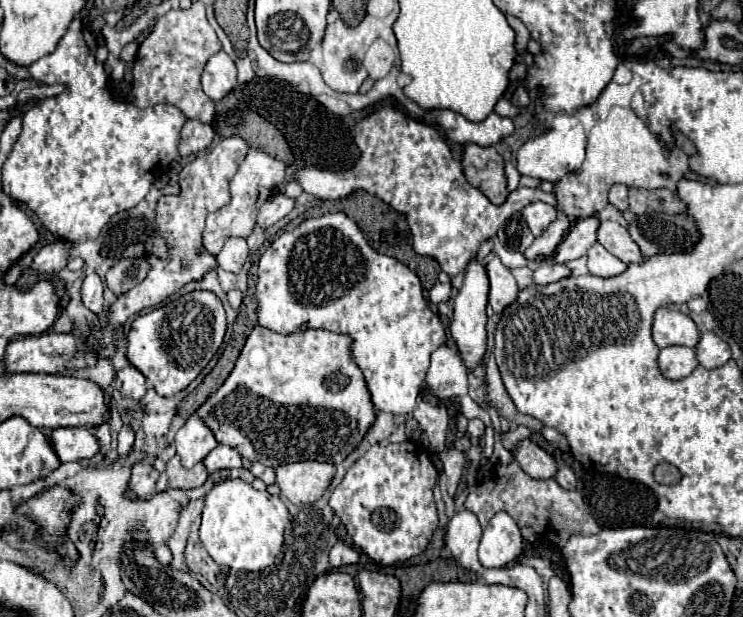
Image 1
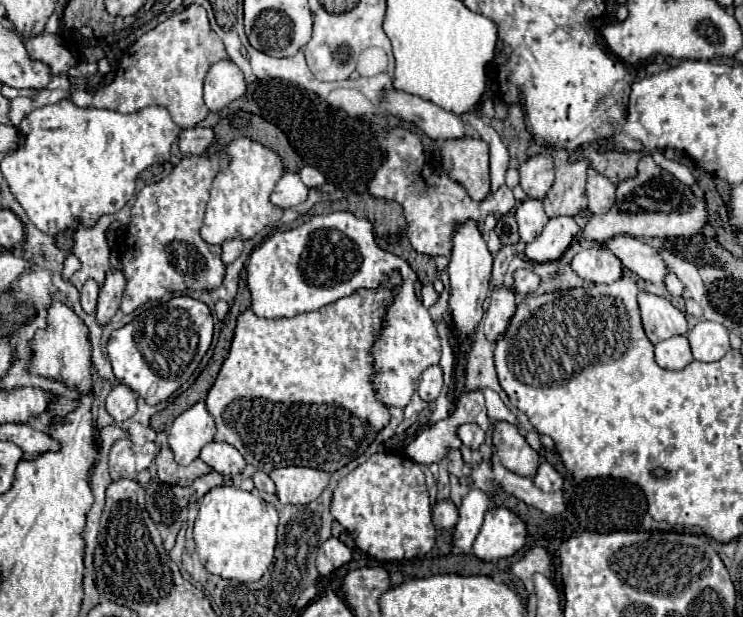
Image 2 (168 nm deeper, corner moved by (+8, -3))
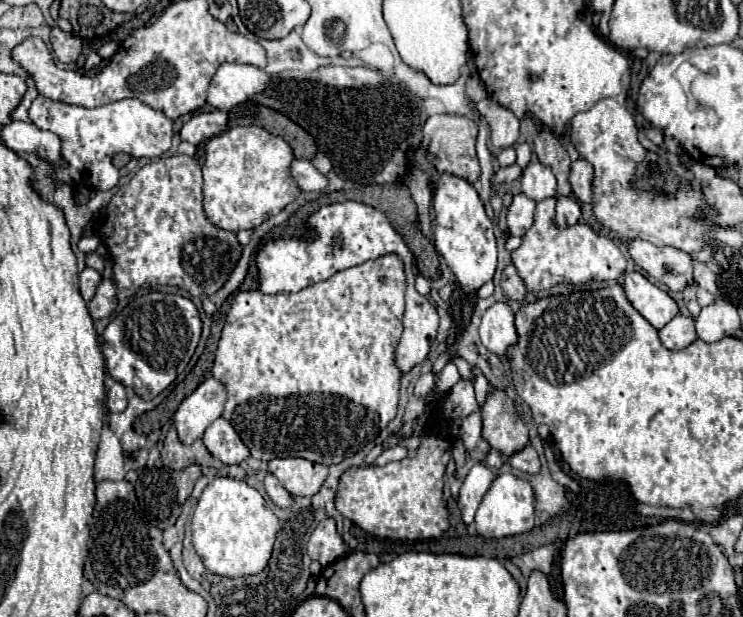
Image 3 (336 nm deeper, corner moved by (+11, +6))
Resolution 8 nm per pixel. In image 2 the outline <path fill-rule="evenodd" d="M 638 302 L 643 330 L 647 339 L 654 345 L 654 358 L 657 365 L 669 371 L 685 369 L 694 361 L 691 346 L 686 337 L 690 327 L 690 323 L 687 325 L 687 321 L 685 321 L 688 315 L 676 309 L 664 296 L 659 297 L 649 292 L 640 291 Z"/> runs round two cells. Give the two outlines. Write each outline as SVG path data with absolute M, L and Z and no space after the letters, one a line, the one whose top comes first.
M640 291L638 302L644 333L654 346L688 332L690 323L687 325L685 321L688 315L676 309L664 296Z
M678 335L656 343L654 358L659 367L669 371L685 369L694 361L686 335Z

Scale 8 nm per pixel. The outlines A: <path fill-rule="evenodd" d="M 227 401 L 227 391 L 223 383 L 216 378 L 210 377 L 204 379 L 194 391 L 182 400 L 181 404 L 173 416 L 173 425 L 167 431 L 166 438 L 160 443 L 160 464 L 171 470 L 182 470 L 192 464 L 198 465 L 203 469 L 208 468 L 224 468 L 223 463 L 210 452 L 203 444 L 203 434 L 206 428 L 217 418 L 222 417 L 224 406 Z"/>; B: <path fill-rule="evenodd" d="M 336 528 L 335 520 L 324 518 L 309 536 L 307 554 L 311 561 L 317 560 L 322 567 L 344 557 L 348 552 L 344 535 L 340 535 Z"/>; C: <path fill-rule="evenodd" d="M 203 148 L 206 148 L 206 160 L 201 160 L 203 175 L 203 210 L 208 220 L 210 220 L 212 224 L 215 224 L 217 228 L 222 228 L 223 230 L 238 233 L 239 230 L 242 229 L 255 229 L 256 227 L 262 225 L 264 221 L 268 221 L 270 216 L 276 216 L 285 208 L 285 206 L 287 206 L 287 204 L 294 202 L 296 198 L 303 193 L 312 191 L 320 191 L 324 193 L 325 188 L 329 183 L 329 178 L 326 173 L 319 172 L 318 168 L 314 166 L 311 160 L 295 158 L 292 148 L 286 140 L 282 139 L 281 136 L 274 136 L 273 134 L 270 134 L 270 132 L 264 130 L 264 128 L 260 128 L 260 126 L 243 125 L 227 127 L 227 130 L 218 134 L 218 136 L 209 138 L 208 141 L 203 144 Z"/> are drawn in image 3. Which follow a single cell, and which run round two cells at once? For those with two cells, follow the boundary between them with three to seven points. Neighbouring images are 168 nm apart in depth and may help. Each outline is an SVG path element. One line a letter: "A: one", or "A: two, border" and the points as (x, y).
A: two, border (173, 425), (177, 436), (185, 443), (198, 438), (202, 439)
B: one
C: two, border (295, 158), (290, 164), (290, 173), (302, 193)

